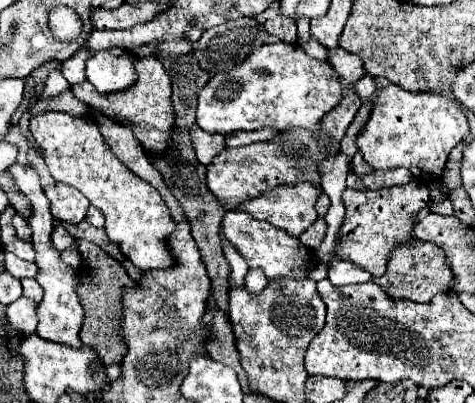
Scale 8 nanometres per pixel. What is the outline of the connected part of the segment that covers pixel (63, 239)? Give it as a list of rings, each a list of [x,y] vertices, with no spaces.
[[[53,221],[51,241],[53,241],[53,247],[55,247],[57,251],[65,251],[65,249],[73,243],[73,237],[65,231],[65,227],[63,227],[59,221]]]

